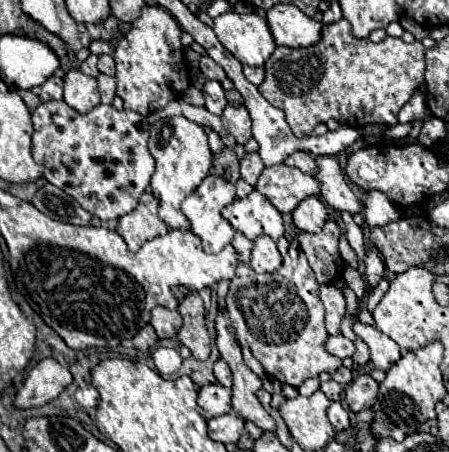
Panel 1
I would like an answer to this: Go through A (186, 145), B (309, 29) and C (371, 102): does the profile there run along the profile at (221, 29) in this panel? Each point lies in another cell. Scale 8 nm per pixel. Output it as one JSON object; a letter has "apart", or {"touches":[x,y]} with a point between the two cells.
{"A":"apart","B":{"touches":[271,32]},"C":{"touches":[269,55]}}

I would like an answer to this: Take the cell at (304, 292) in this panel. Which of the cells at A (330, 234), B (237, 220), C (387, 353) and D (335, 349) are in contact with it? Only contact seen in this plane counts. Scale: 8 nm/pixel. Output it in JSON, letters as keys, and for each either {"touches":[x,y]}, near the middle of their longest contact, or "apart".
{"A":{"touches":[311,268]},"B":"apart","C":"apart","D":{"touches":[329,352]}}

